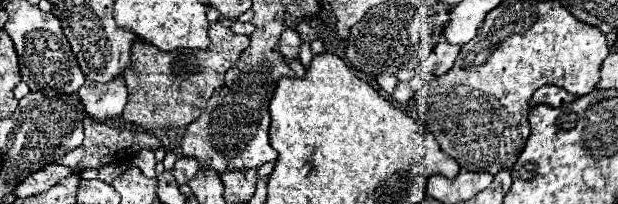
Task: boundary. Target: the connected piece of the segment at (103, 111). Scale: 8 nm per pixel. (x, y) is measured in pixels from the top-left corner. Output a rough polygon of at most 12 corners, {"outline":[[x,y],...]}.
{"outline":[[123,78],[85,82],[77,94],[99,122],[121,116],[127,104]]}

